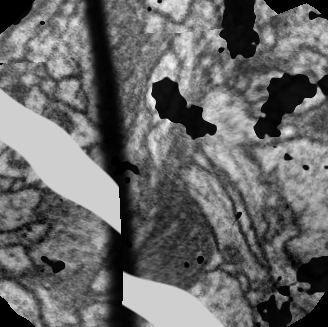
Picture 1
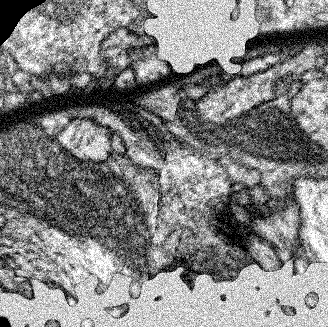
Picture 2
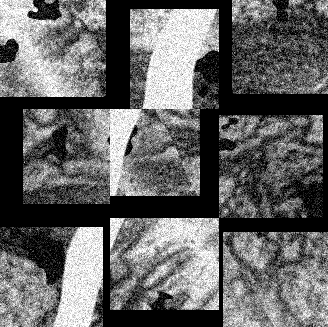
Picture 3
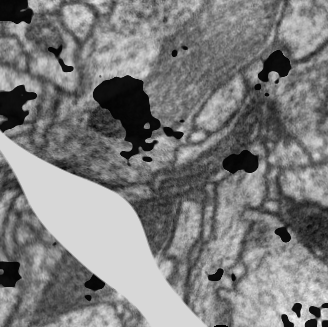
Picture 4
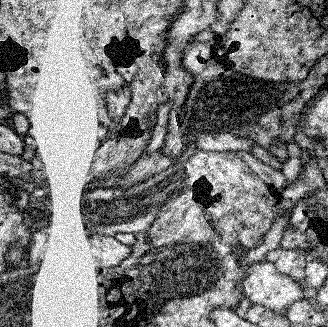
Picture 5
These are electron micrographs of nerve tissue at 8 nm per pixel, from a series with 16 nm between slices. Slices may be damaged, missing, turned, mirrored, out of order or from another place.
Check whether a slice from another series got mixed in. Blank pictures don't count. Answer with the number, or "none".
none

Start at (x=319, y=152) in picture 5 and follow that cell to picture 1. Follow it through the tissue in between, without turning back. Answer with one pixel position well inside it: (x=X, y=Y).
(x=94, y=313)

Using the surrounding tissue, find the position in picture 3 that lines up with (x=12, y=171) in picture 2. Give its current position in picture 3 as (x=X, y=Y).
(x=303, y=51)

